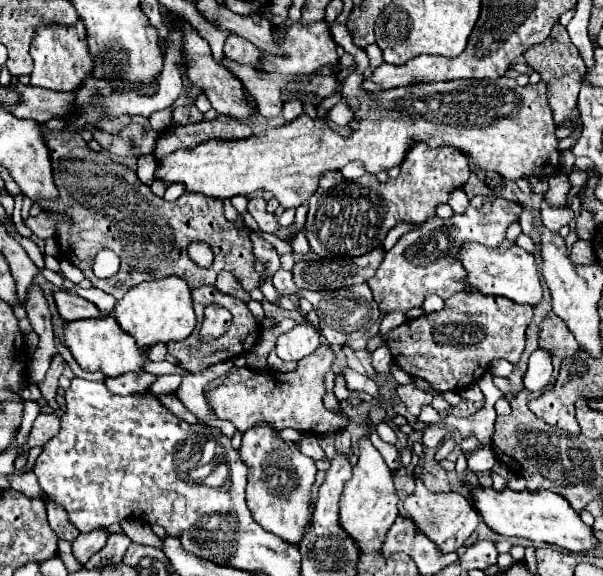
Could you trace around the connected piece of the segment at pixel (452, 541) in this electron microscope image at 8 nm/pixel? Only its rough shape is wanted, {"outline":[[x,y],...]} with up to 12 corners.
{"outline":[[421,481],[403,501],[415,529],[443,553],[479,523],[471,501]]}

